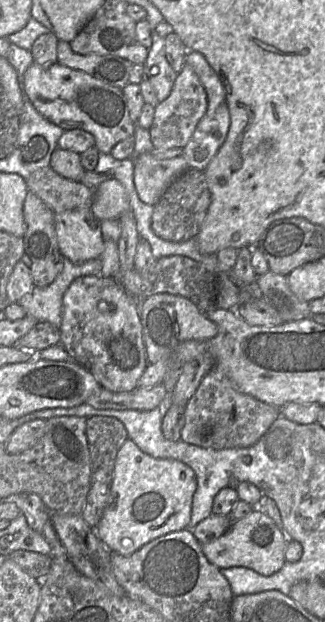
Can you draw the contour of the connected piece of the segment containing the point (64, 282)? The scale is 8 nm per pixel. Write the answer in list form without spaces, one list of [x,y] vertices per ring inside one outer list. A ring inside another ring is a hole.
[[[98,259],[74,263],[64,260],[64,269],[60,275],[47,287],[34,287],[17,303],[38,322],[50,322],[61,328],[63,319],[63,297],[69,286],[80,277],[100,275],[102,262]]]

